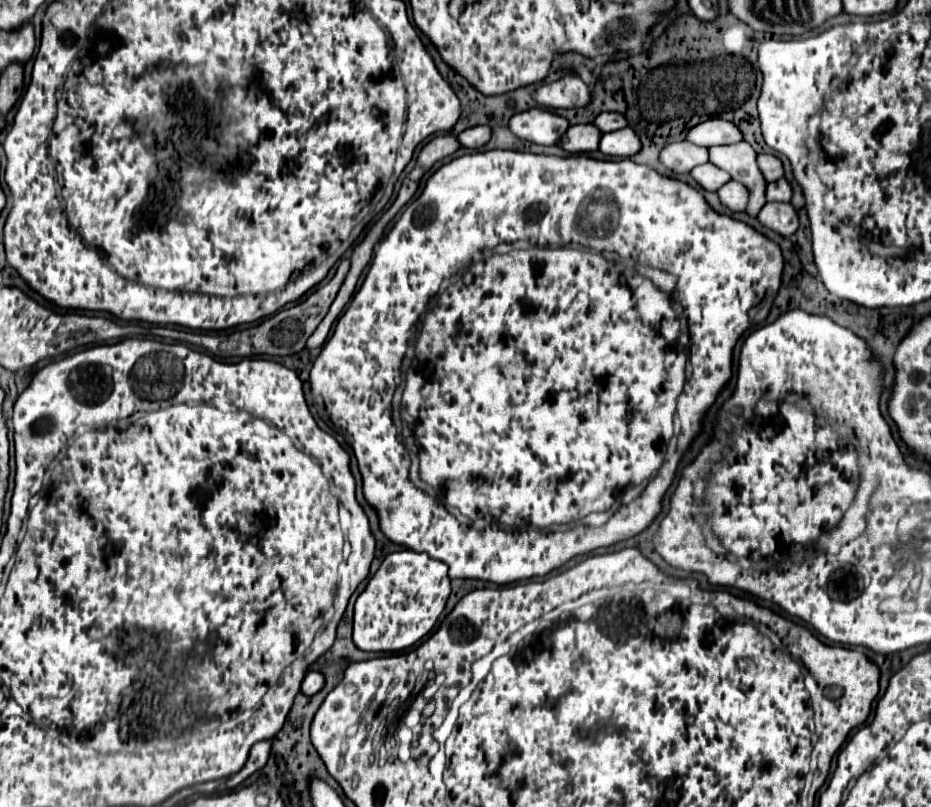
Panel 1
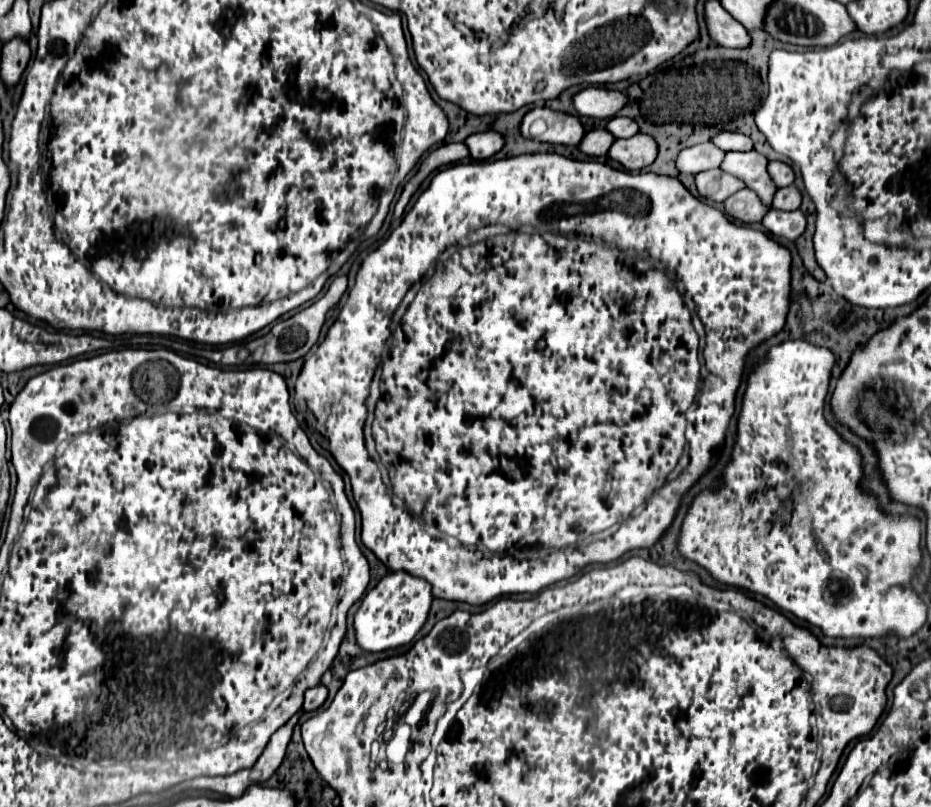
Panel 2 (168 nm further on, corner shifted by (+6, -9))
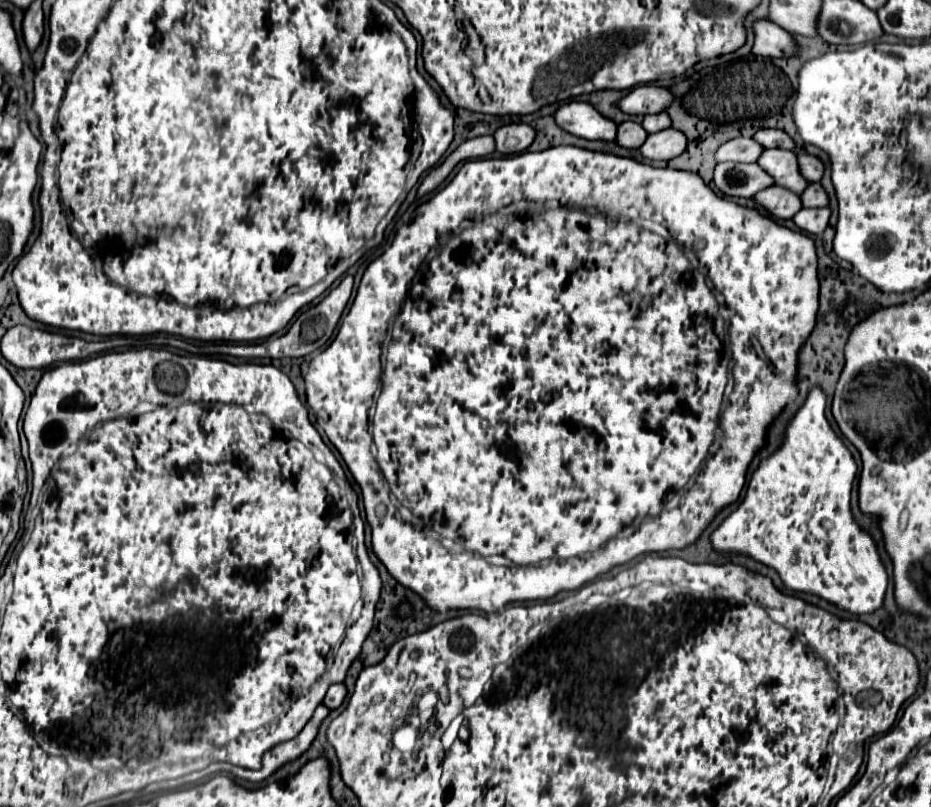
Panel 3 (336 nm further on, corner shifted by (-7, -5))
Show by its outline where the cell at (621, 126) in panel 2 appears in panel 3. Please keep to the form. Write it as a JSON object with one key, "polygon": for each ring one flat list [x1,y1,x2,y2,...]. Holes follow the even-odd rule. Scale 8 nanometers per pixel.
{"polygon":[[659,112,659,114,653,114,653,116,643,116,641,126,647,130,647,134,653,134,653,132,669,128,671,122,669,122,669,116,665,112]]}

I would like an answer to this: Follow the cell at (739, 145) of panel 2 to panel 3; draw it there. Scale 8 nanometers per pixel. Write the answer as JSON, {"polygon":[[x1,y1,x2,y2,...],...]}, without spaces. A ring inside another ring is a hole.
{"polygon":[[763,128,757,130,753,140,757,140,763,148,785,148,785,150,793,150,793,140,783,132,783,130,771,130,771,128]]}

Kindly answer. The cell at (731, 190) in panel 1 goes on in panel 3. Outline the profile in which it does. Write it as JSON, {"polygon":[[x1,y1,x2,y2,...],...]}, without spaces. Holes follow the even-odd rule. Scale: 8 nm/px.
{"polygon":[[769,186,765,190,761,190,759,194,753,196,753,200,763,206,769,214,773,214,775,218,787,220,793,214,797,214,797,210,801,210,801,200,797,194,781,188,781,186]]}

